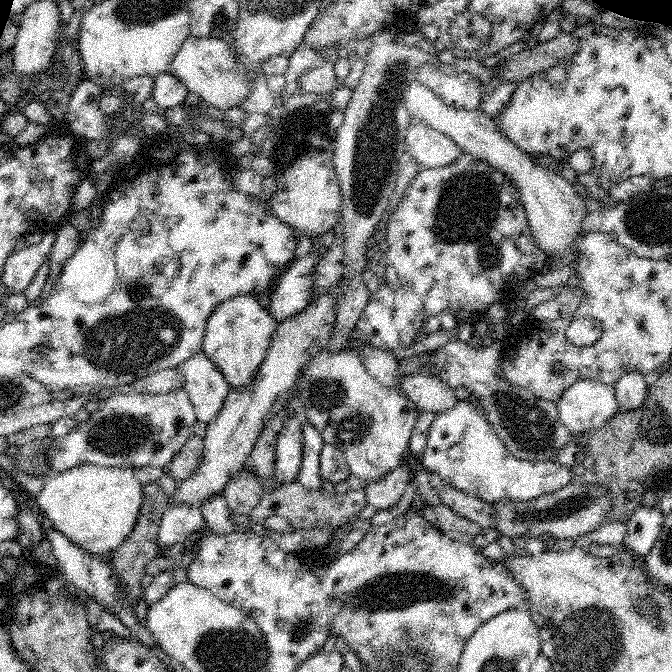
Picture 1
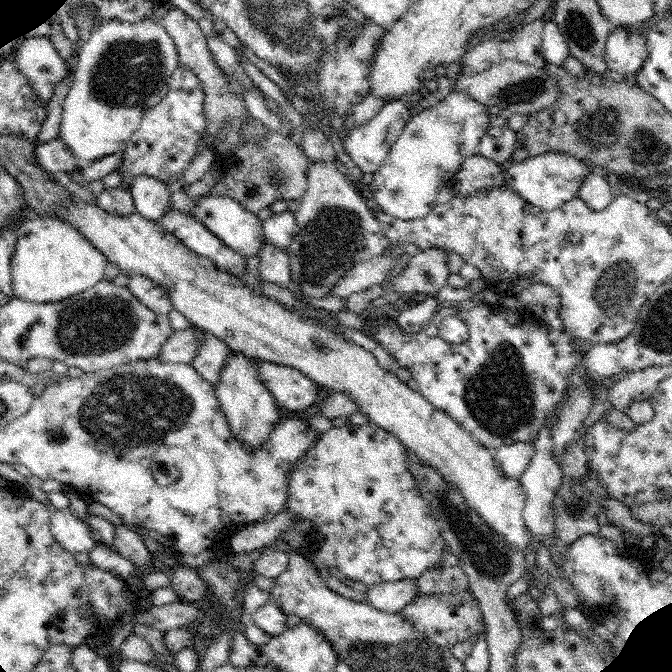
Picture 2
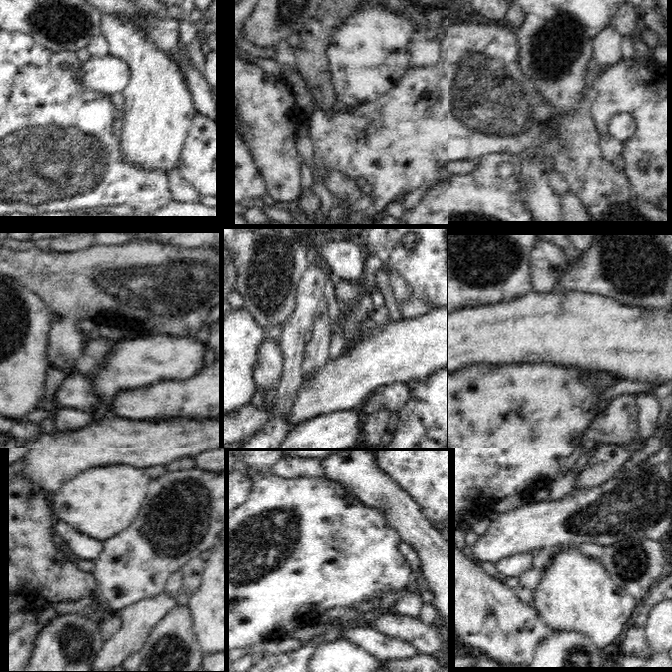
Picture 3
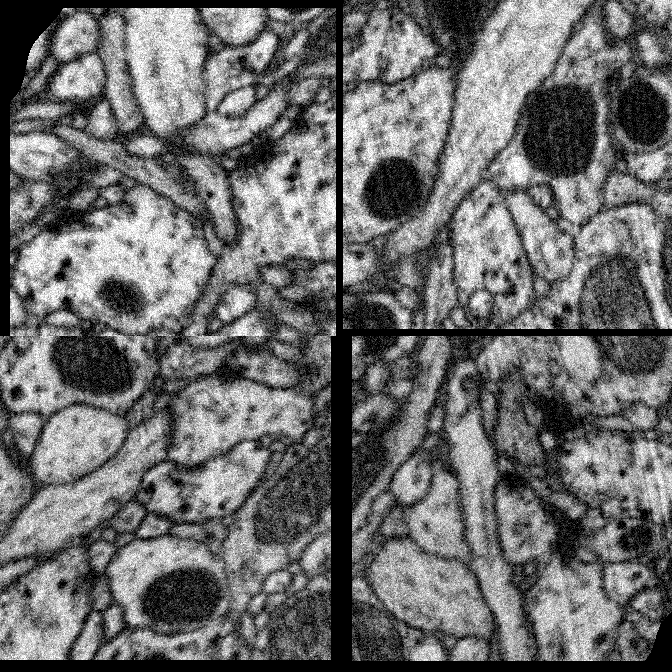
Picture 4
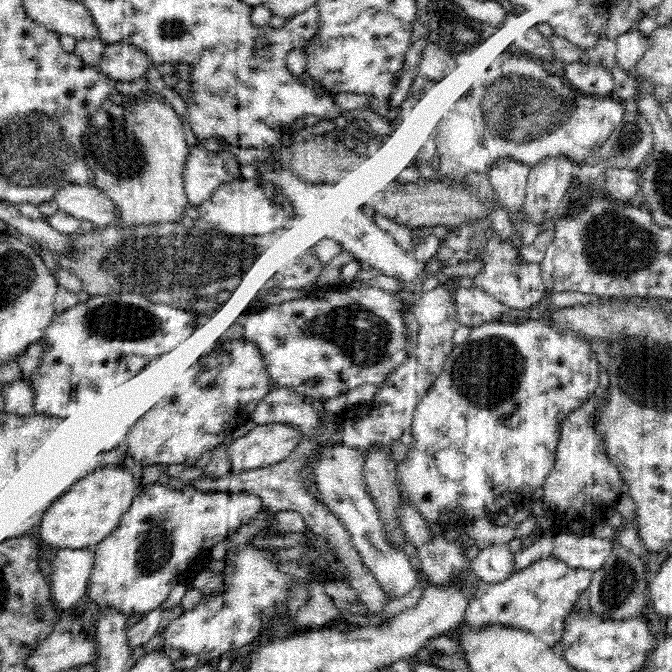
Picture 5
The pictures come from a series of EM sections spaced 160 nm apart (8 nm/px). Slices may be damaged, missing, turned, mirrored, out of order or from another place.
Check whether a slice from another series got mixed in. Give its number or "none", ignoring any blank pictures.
none

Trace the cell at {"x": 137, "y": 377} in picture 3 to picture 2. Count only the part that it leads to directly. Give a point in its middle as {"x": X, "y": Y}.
{"x": 238, "y": 230}

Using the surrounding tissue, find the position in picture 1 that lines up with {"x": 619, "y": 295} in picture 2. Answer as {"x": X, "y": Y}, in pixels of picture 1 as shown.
{"x": 614, "y": 267}

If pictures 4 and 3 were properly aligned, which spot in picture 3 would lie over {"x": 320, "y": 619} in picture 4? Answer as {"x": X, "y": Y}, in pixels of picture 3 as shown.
{"x": 58, "y": 178}

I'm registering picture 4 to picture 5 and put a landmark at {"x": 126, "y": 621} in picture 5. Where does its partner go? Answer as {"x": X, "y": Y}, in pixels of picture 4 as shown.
{"x": 2, "y": 344}

